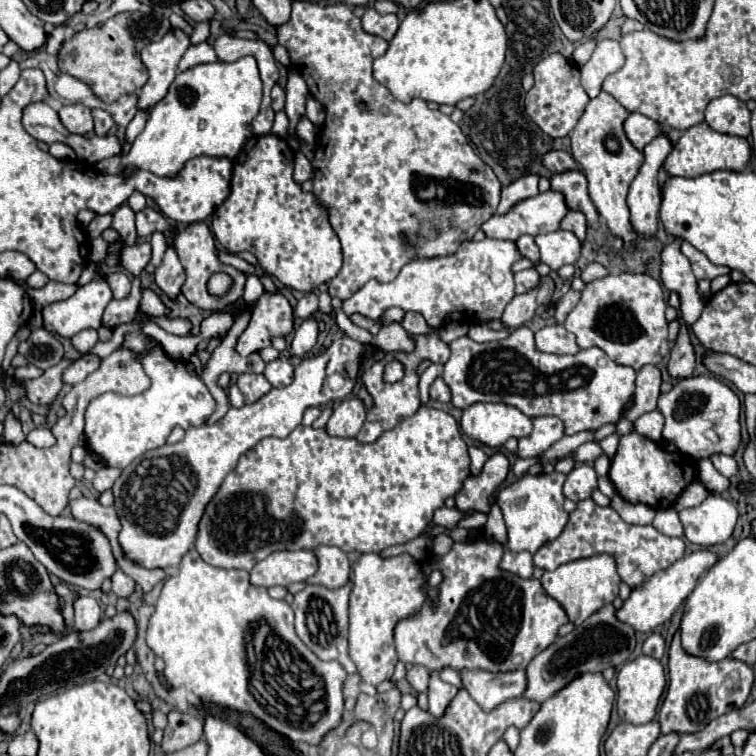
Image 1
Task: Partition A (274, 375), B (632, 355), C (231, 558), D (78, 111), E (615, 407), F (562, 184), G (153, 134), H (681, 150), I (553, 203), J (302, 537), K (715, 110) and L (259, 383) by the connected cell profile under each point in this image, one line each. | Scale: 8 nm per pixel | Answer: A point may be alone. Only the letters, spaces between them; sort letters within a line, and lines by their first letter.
A
B
C J
D
E
F
G
H
I
K
L

